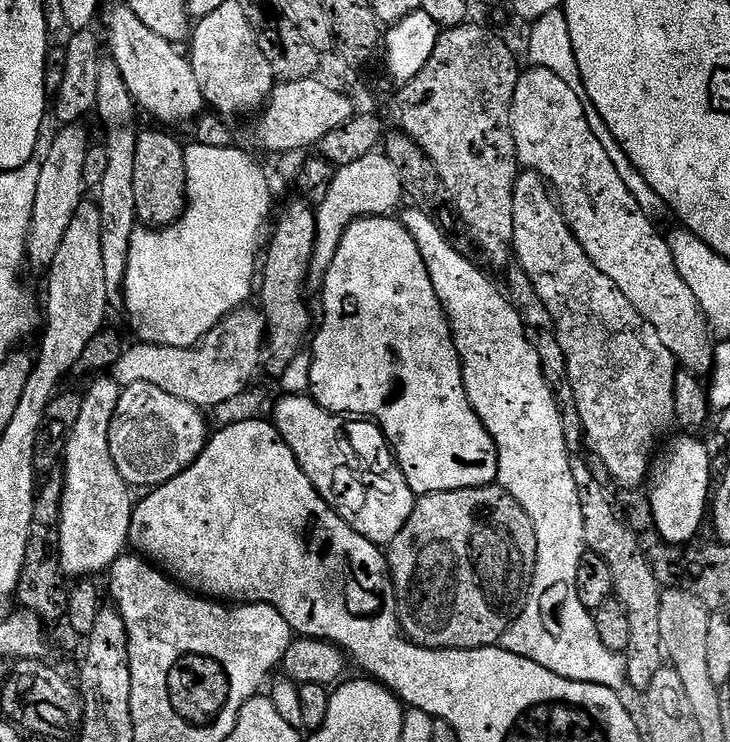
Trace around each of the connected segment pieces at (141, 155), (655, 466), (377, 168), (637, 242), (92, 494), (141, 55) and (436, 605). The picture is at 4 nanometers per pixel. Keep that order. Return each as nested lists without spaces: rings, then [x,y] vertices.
[[[143,132],[136,138],[134,150],[134,206],[141,225],[157,230],[176,223],[188,202],[186,190],[185,145],[168,132]]]
[[[680,434],[677,437],[677,440],[669,439],[668,449],[653,459],[646,481],[646,495],[652,507],[656,534],[665,544],[673,546],[690,543],[699,534],[700,527],[703,524],[705,527],[710,493],[714,488],[712,460],[708,457],[707,446],[692,434]]]
[[[373,150],[368,155],[358,158],[358,162],[350,162],[350,166],[337,168],[334,182],[330,182],[330,191],[322,202],[315,205],[316,210],[316,245],[312,255],[312,267],[308,273],[308,284],[314,286],[323,285],[324,275],[330,270],[330,262],[334,262],[334,254],[338,254],[338,242],[342,242],[342,234],[355,220],[361,220],[367,216],[386,216],[395,213],[395,208],[401,207],[400,200],[405,199],[402,178],[398,178],[398,170],[379,151]]]
[[[535,66],[521,71],[520,81],[514,90],[512,103],[512,133],[516,143],[516,156],[527,171],[537,172],[547,180],[555,199],[560,205],[560,212],[566,218],[574,238],[586,250],[590,262],[626,294],[630,306],[658,330],[658,338],[666,345],[666,350],[674,354],[677,365],[685,372],[704,378],[712,371],[712,353],[714,351],[714,333],[708,326],[708,319],[700,309],[698,298],[694,298],[694,290],[682,282],[682,274],[678,274],[678,266],[674,266],[674,254],[670,254],[670,246],[657,225],[634,202],[634,194],[630,194],[630,186],[622,178],[617,161],[606,154],[602,142],[590,130],[590,122],[586,122],[584,100],[558,74],[545,68]]]
[[[96,379],[89,383],[88,392],[83,393],[82,414],[78,414],[78,423],[70,434],[68,444],[64,447],[62,467],[64,469],[64,497],[60,515],[60,568],[65,577],[92,578],[95,572],[107,573],[112,563],[129,547],[130,522],[134,500],[128,497],[130,486],[118,474],[114,458],[110,458],[110,422],[118,402],[122,386],[116,380],[111,384],[100,384]]]
[[[120,2],[109,10],[106,44],[107,47],[108,44],[112,47],[110,59],[118,66],[126,82],[126,90],[130,90],[130,94],[136,100],[137,109],[144,111],[145,108],[150,115],[158,120],[165,120],[168,124],[184,124],[187,120],[195,121],[205,111],[204,95],[198,86],[198,78],[194,78],[191,59],[185,53],[183,56],[177,45],[172,44],[166,38],[158,38],[158,34],[154,34],[154,30],[149,30],[139,20],[138,14],[134,14],[134,10],[128,8],[127,3]]]
[[[489,486],[487,488],[463,488],[431,492],[419,497],[398,538],[387,545],[388,568],[392,571],[392,582],[396,585],[396,607],[400,617],[400,627],[407,639],[421,648],[490,648],[499,645],[506,630],[520,617],[528,594],[532,591],[532,576],[536,573],[536,555],[538,538],[534,534],[534,522],[524,509],[505,488]]]

